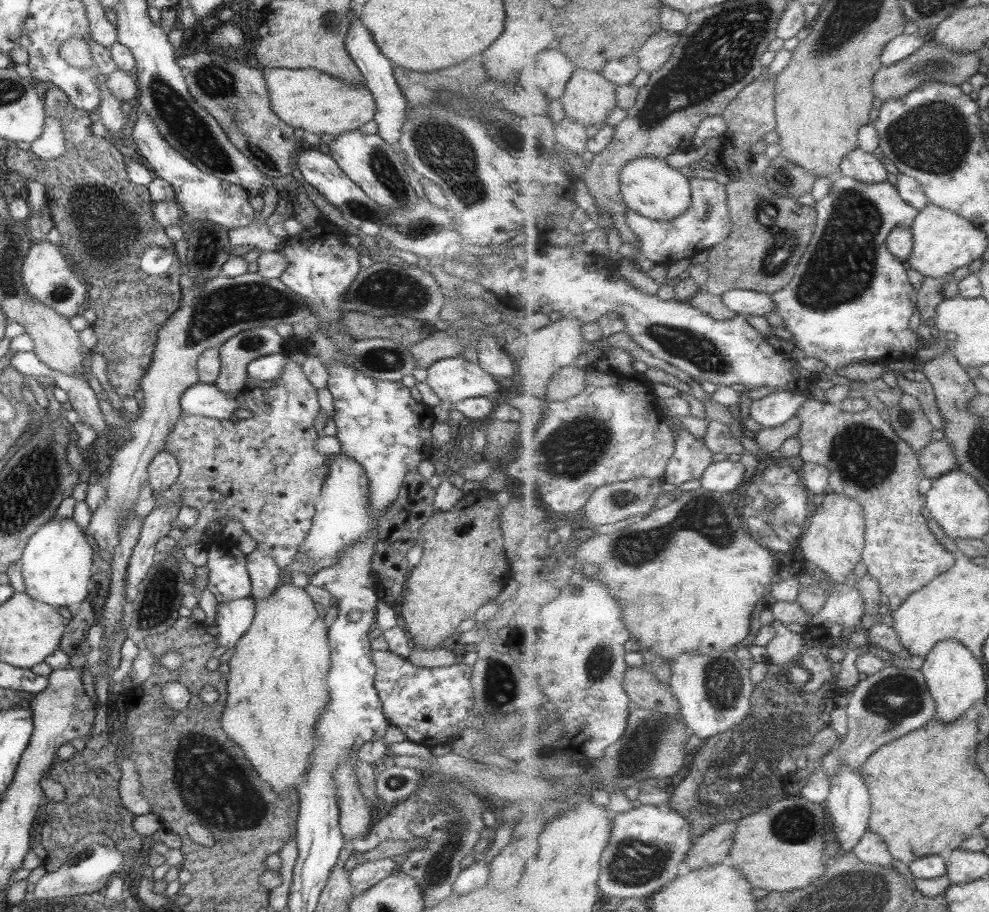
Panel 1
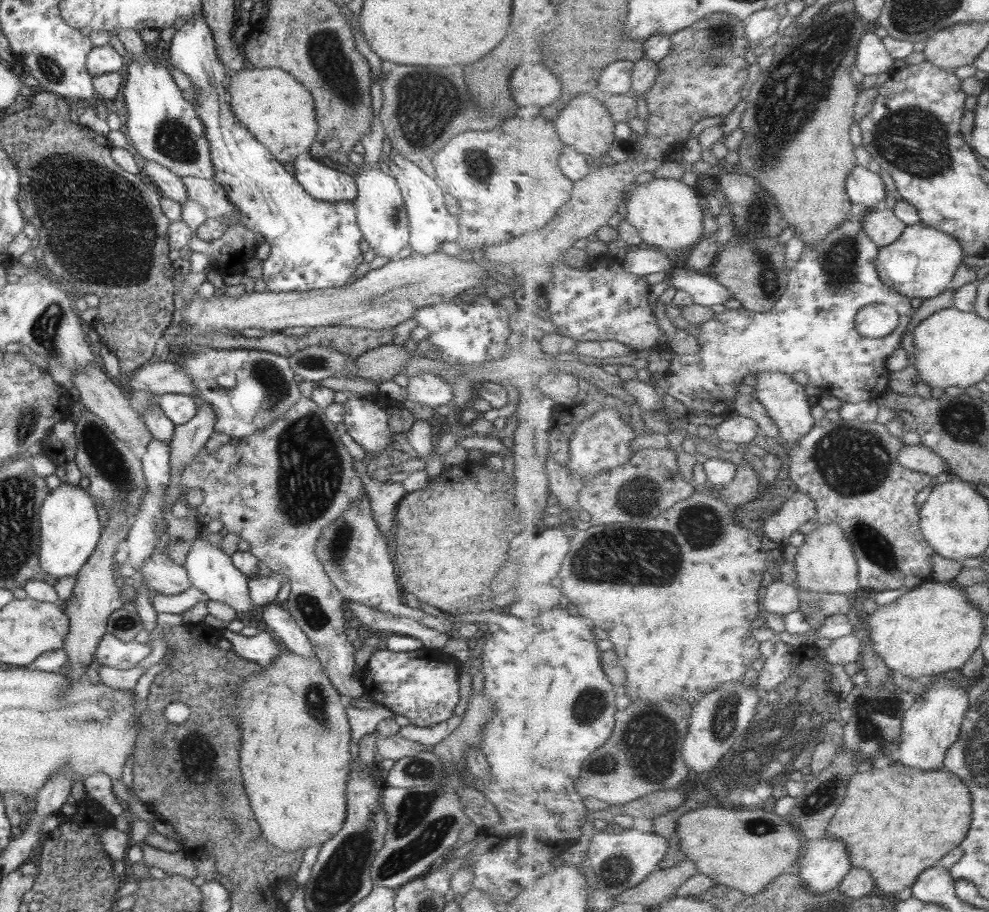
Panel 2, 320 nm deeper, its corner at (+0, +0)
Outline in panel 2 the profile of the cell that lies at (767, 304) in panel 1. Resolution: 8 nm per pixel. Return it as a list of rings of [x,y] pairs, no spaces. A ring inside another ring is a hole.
[[[691,268],[677,269],[671,277],[672,285],[692,295],[694,303],[713,306],[733,300],[731,291],[723,286],[711,272],[699,272]]]

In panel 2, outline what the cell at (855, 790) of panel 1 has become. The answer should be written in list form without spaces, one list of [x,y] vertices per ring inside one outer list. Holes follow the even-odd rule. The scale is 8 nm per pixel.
[[[822,836],[806,845],[797,873],[808,888],[825,894],[837,889],[852,868],[847,845],[835,837]]]

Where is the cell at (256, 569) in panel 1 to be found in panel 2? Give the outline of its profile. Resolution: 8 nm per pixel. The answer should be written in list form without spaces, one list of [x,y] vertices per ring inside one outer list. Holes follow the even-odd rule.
[[[266,604],[261,608],[264,626],[272,630],[277,638],[281,640],[284,650],[291,651],[301,658],[316,657],[316,650],[313,648],[309,639],[295,625],[293,619],[284,605]]]

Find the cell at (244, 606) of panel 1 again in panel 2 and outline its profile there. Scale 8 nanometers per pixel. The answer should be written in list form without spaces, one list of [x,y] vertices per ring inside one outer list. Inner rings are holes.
[[[203,531],[199,532],[185,556],[182,568],[186,571],[191,586],[204,593],[208,600],[228,604],[236,614],[249,614],[256,608],[253,608],[253,605],[249,603],[247,578],[231,564],[229,556],[217,548],[216,542],[216,538],[209,537]]]

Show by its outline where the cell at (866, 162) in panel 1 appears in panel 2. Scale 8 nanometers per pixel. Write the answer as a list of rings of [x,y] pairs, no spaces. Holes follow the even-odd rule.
[[[858,164],[847,178],[846,187],[850,200],[858,209],[881,207],[888,196],[881,176]]]

